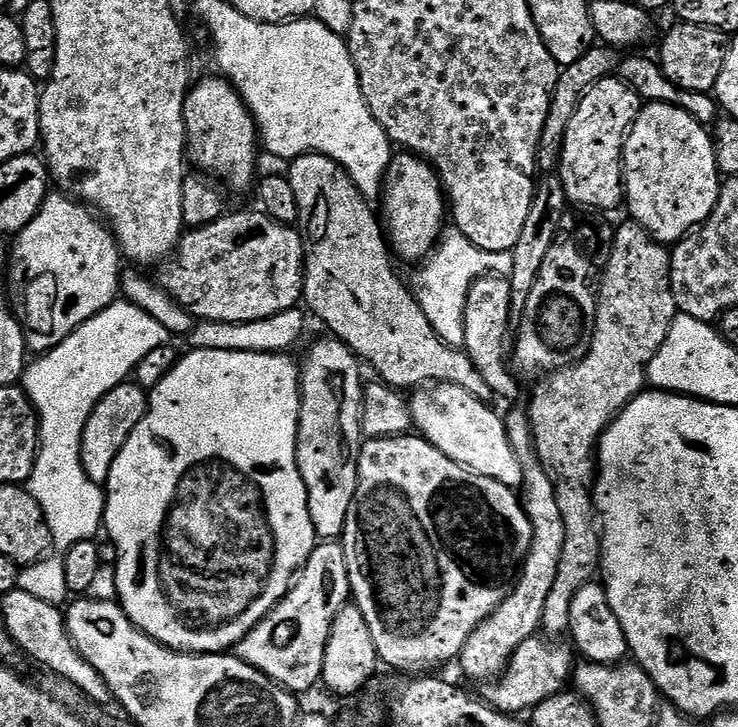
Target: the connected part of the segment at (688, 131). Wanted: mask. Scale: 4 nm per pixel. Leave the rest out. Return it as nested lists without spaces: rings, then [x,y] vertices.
[[[645,103],[637,114],[636,119],[632,121],[632,127],[628,129],[628,134],[624,142],[624,194],[626,197],[626,208],[632,211],[631,219],[637,224],[641,224],[647,232],[659,240],[665,246],[674,246],[679,240],[684,239],[689,232],[700,227],[704,220],[714,210],[714,206],[718,202],[718,194],[720,193],[720,185],[722,177],[720,167],[716,164],[716,155],[714,154],[714,146],[709,129],[705,125],[699,124],[690,114],[686,114],[686,110],[675,108],[672,104],[650,104]]]

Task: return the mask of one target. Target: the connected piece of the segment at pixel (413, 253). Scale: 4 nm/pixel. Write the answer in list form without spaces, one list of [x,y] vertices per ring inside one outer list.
[[[407,150],[393,155],[386,178],[386,195],[383,197],[382,205],[384,204],[384,212],[388,215],[386,232],[390,237],[391,247],[397,253],[400,251],[406,259],[419,261],[437,247],[445,231],[446,197],[440,178],[427,160],[421,160]]]

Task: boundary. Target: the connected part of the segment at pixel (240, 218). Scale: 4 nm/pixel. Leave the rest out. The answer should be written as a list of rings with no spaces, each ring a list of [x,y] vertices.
[[[262,210],[255,211],[229,211],[206,226],[185,231],[174,255],[163,265],[165,268],[158,275],[160,287],[165,288],[197,321],[258,322],[301,303],[304,295],[304,237],[293,225],[279,224]]]

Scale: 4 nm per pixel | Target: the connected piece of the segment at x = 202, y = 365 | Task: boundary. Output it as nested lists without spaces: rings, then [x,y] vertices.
[[[202,349],[188,350],[188,353],[181,355],[171,370],[162,378],[162,382],[158,382],[158,386],[151,389],[148,398],[148,413],[142,418],[142,422],[138,422],[138,426],[134,426],[134,430],[130,434],[130,438],[126,438],[126,442],[122,446],[122,450],[118,454],[118,458],[114,458],[114,466],[110,470],[110,478],[106,485],[106,499],[104,502],[104,523],[106,536],[112,539],[112,544],[116,547],[116,560],[114,559],[114,567],[116,569],[116,581],[118,582],[118,590],[116,591],[118,603],[124,612],[128,615],[129,620],[140,628],[152,640],[156,640],[165,648],[172,648],[176,652],[186,652],[189,654],[224,654],[229,650],[235,649],[242,638],[246,638],[250,634],[250,630],[254,630],[254,626],[258,626],[258,622],[262,622],[262,618],[266,618],[266,614],[272,611],[272,607],[279,602],[281,598],[292,587],[299,571],[304,567],[305,562],[310,558],[310,554],[316,548],[318,537],[314,530],[314,522],[310,522],[310,510],[308,509],[308,495],[306,494],[306,486],[302,482],[302,474],[298,470],[298,462],[296,461],[296,435],[298,434],[298,426],[300,425],[300,374],[301,369],[291,360],[291,355],[283,352],[278,353],[260,353],[260,352],[231,352],[230,350],[218,349]]]

